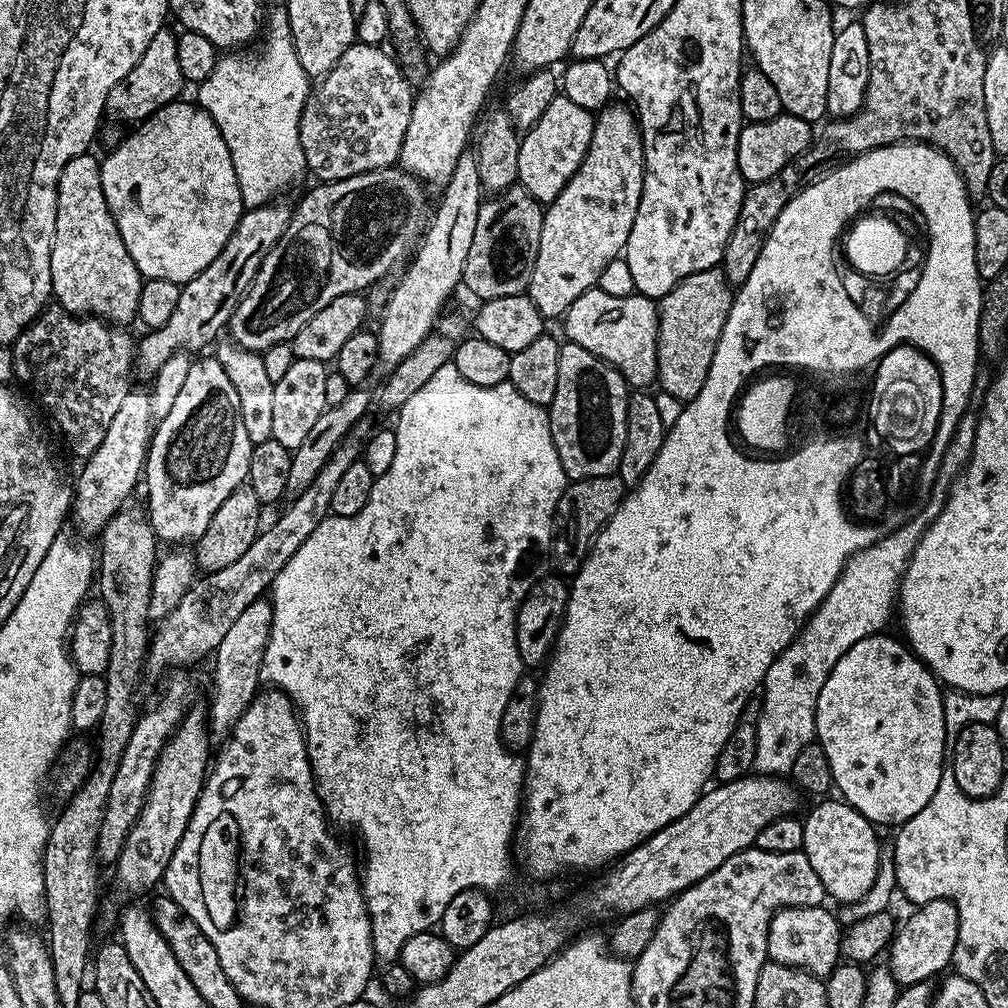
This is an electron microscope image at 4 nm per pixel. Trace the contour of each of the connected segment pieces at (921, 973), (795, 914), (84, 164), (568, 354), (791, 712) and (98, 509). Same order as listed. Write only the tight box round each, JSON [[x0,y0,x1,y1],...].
[[886,900,958,985],[766,904,842,978],[50,152,142,326],[548,342,630,481],[755,519,928,777],[70,390,154,537]]

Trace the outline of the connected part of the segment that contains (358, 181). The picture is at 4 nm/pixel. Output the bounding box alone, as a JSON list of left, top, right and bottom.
[226,166,430,354]

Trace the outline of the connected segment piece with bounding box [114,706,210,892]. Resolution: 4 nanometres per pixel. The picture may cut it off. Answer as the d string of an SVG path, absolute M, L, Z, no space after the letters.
M189 707L158 758L142 814L138 814L138 822L134 822L126 846L122 846L122 854L116 859L114 871L122 891L148 892L163 881L166 866L170 866L170 858L174 858L182 834L186 834L186 826L204 788L210 768L208 740L210 733L205 709Z

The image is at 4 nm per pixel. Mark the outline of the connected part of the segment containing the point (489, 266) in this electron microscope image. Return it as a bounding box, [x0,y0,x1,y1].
[463,186,544,302]

